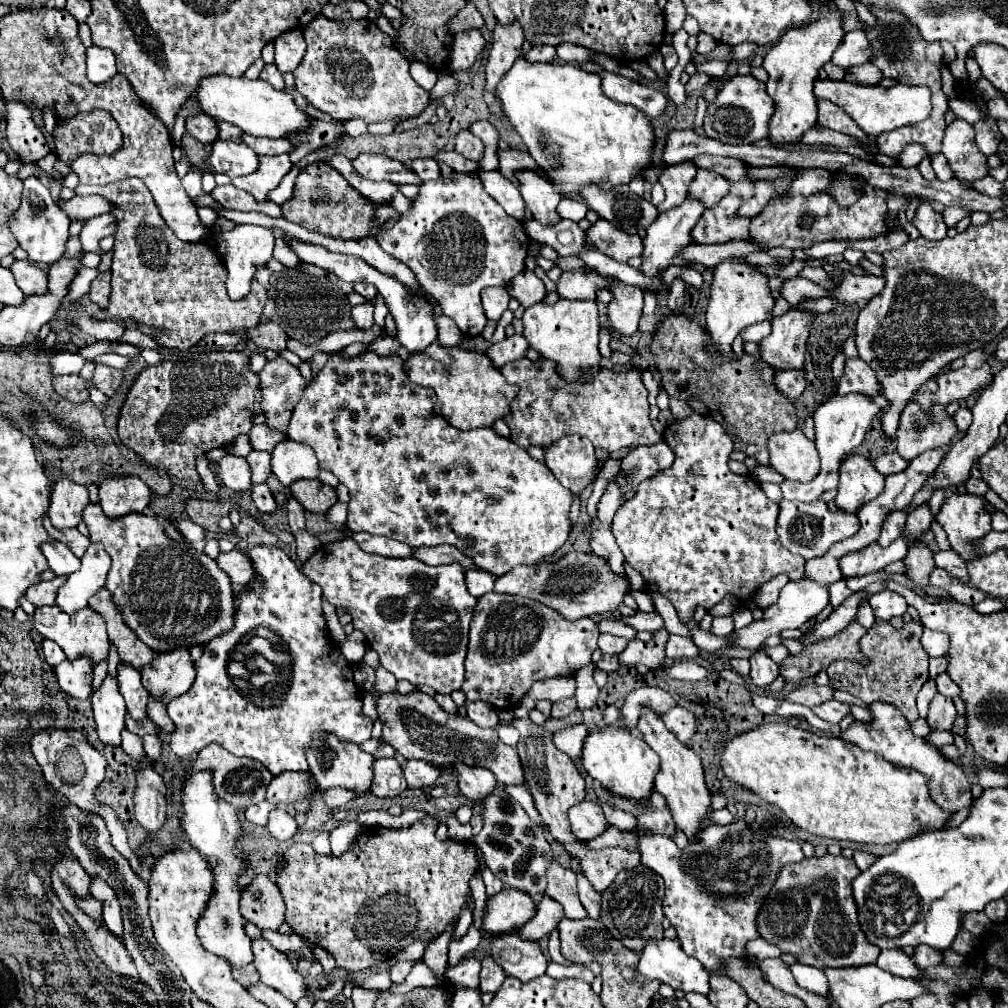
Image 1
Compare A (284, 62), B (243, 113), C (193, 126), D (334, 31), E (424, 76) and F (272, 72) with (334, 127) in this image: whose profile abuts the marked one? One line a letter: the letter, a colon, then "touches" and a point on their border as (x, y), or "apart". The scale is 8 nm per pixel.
A: apart
B: touches (305, 132)
C: apart
D: touches (339, 120)
E: apart
F: apart

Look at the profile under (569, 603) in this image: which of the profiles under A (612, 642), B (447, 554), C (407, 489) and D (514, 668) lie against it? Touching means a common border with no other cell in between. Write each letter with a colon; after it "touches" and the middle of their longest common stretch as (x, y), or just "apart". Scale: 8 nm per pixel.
A: apart
B: apart
C: touches (521, 565)
D: touches (543, 604)

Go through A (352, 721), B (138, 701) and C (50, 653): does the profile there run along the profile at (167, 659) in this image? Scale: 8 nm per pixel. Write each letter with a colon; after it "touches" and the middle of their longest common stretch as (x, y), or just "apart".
A: touches (191, 686)
B: touches (143, 684)
C: apart

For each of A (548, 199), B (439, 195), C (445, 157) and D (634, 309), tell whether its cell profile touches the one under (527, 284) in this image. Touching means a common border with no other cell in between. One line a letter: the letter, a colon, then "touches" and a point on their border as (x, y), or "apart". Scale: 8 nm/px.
A: apart
B: touches (514, 276)
C: apart
D: apart

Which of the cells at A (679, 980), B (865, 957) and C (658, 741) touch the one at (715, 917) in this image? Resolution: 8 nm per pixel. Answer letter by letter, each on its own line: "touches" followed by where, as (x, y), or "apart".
A: touches (691, 955)
B: touches (768, 893)
C: touches (698, 839)

